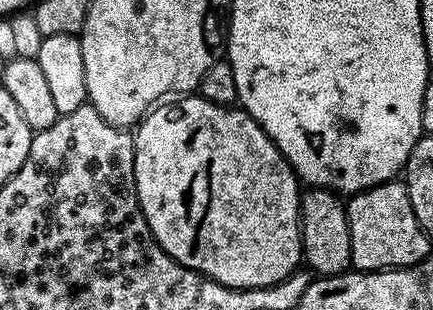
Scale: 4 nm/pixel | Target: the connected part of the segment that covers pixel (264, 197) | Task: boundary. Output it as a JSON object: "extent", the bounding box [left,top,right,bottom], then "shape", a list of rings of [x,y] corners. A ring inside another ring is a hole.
{"extent":[133,94,303,288],"shape":[[[200,94],[158,103],[136,125],[133,153],[141,209],[151,234],[168,256],[229,288],[266,288],[298,271],[303,253],[302,189],[297,173],[248,112],[237,106],[213,104]]]}

